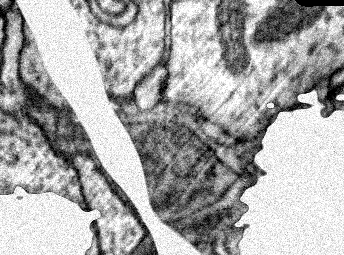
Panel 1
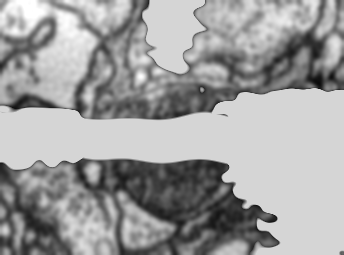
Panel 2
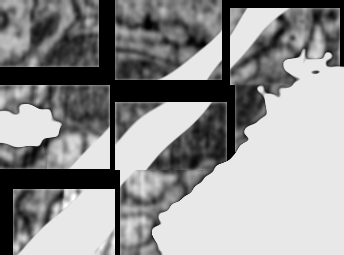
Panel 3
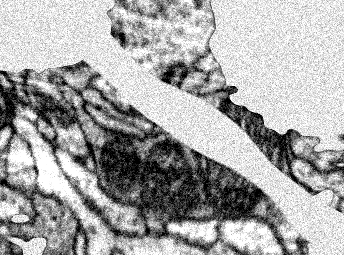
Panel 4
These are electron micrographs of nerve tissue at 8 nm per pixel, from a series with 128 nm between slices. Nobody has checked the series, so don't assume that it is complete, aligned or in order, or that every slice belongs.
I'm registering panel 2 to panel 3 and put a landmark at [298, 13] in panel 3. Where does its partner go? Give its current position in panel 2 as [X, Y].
[315, 8]

